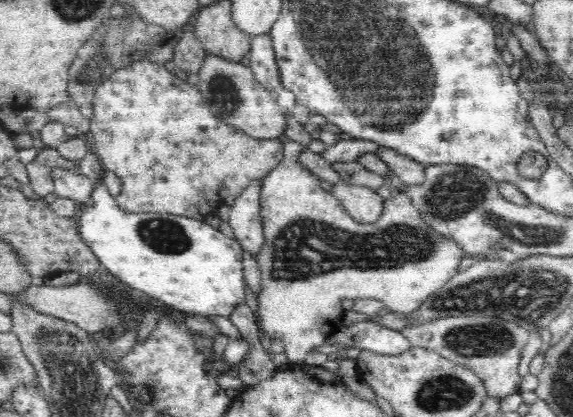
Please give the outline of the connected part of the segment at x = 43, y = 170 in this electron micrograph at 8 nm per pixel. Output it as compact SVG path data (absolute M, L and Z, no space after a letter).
M40 147L38 155L27 164L30 176L30 187L40 198L44 198L55 190L51 172L57 166L61 154L54 148Z

